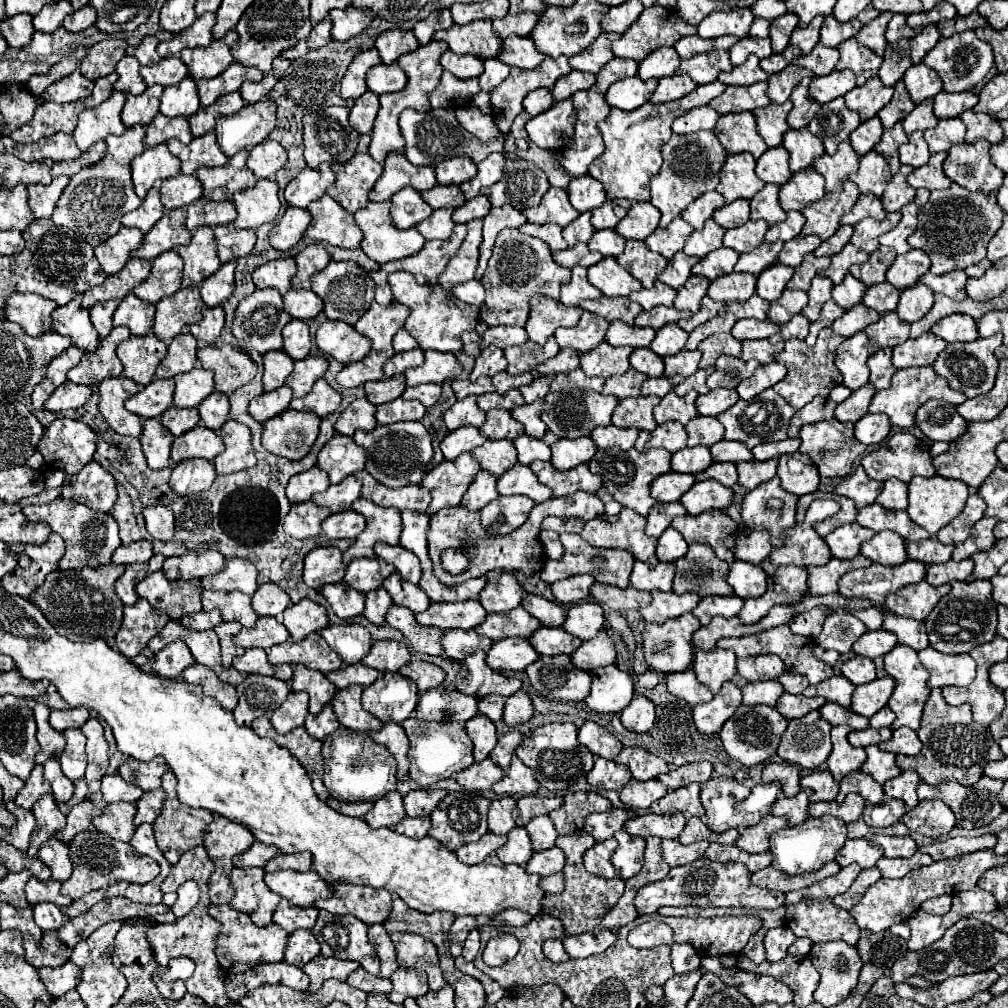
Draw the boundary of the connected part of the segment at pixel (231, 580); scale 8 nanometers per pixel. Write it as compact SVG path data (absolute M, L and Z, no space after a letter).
M232 558L226 562L224 572L218 572L214 576L204 576L202 586L206 590L214 590L214 592L238 590L238 592L252 596L252 592L258 588L256 576L258 576L258 570L254 568L254 564L250 564L248 560L242 560L242 558Z

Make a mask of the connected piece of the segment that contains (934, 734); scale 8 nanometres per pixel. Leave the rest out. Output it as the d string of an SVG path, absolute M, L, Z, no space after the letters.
M934 688L930 692L930 698L924 706L922 724L918 730L918 736L922 740L922 752L918 756L896 756L896 764L900 770L914 770L926 784L942 784L948 780L956 780L962 786L972 786L980 780L984 766L990 760L1002 760L1004 754L996 740L990 736L988 728L982 728L980 724L974 724L972 710L968 704L962 706L950 706L944 702L940 688Z

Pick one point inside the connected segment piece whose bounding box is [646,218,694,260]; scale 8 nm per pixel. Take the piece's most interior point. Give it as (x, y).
(666, 241)

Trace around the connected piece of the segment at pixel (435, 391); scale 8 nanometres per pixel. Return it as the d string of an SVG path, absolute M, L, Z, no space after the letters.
M420 384L414 388L406 388L402 398L404 400L420 400L426 408L430 408L440 398L440 386L438 384Z

